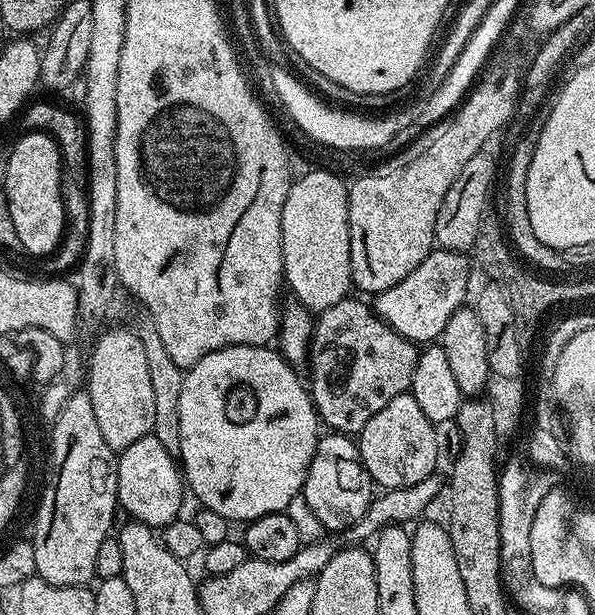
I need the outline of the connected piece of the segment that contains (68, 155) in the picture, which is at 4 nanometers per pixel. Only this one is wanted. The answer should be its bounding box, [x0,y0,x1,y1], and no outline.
[22,102,88,273]

